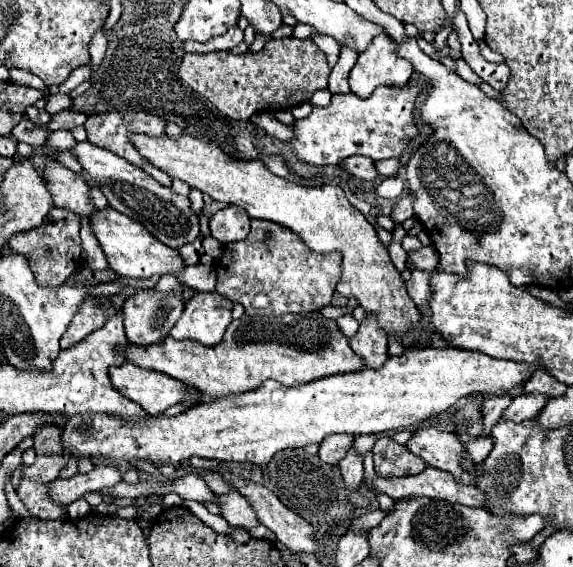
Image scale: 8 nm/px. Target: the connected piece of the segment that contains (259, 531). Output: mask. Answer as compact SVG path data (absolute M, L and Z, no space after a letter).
M256 525L256 527L248 529L248 533L250 533L254 539L266 539L266 541L270 541L270 543L276 543L274 533L272 533L272 531L268 531L264 525Z

